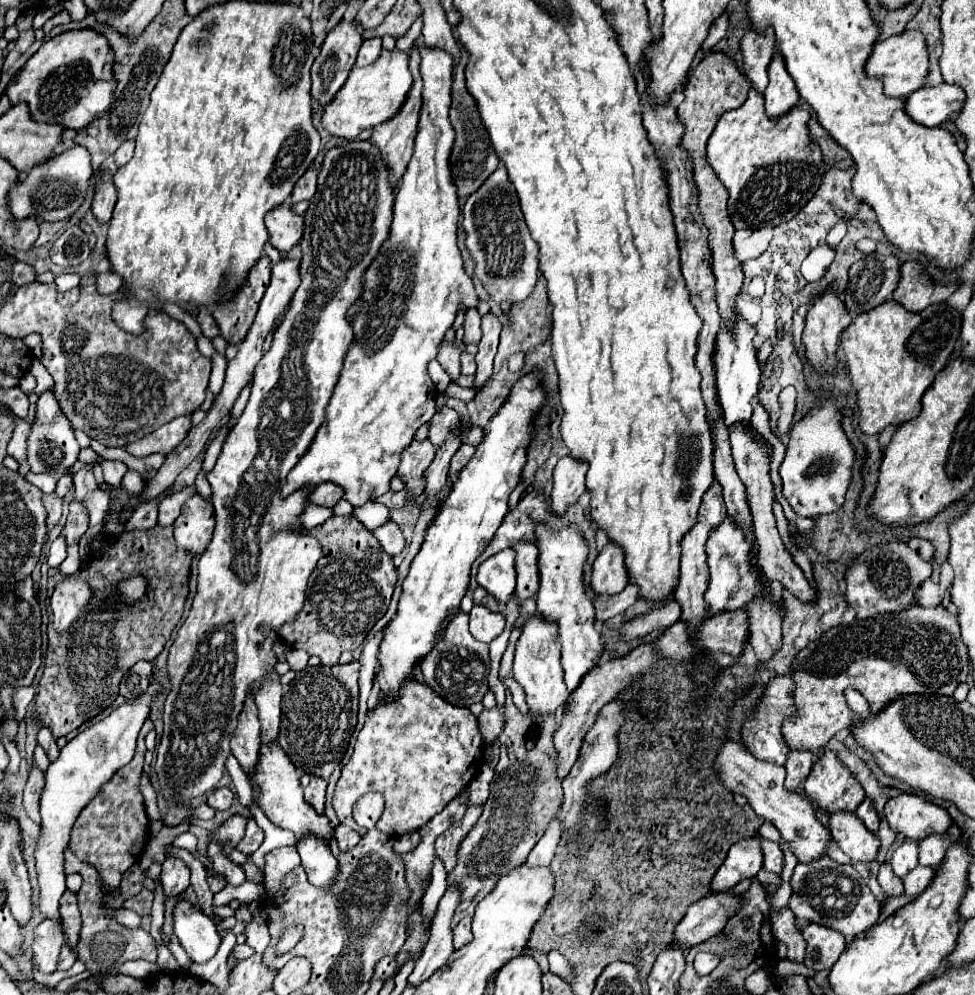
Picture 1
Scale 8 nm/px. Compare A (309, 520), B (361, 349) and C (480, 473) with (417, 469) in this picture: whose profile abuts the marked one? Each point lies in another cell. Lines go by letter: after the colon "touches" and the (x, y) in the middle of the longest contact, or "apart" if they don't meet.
A: apart
B: touches (401, 455)
C: apart

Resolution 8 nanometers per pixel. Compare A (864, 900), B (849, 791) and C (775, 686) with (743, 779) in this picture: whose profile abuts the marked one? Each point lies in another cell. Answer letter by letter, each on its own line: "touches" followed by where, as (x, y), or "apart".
A: touches (812, 862)
B: touches (809, 799)
C: touches (757, 759)

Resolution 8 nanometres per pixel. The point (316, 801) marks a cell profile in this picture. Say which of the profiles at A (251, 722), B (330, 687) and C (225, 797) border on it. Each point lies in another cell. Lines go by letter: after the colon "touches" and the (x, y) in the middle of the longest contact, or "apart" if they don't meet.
A: apart
B: touches (314, 776)
C: apart

